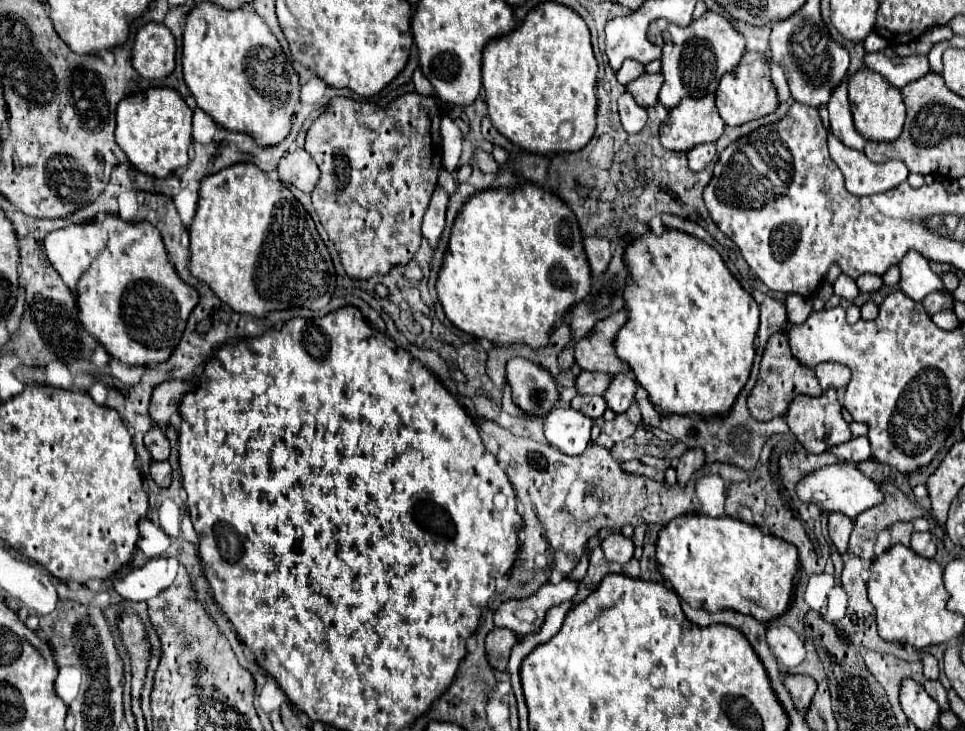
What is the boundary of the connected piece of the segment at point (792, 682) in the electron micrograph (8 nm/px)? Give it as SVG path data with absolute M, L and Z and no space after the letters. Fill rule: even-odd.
M785 676L783 678L783 684L785 688L789 690L791 698L793 698L793 704L797 710L807 710L809 704L811 704L811 698L817 690L817 682L809 676Z

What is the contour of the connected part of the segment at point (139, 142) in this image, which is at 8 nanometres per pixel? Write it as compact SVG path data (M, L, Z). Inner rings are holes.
M149 88L139 94L129 94L117 106L115 140L137 170L165 178L189 162L191 116L193 110L173 88Z

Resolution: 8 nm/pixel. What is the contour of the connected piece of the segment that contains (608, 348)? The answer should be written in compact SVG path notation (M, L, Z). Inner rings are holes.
M619 310L613 316L609 316L609 320L601 320L601 324L597 324L597 328L589 332L589 336L577 342L575 360L581 366L581 370L605 372L611 376L629 370L629 366L625 366L625 362L619 360L613 350L615 334L625 324L625 320L627 320L625 310Z

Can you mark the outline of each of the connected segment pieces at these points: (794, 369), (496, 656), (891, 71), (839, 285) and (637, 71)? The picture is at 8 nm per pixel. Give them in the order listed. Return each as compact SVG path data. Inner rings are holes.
M779 330L779 332L775 332L769 338L769 342L765 346L765 352L763 352L763 358L761 358L759 378L757 378L755 388L751 390L751 394L747 398L747 406L749 406L749 412L751 412L751 416L755 420L773 420L775 416L783 416L787 412L789 402L795 396L799 396L799 394L805 394L805 396L821 396L823 390L817 384L815 370L803 366L797 358L791 356L787 332L785 330Z
M493 628L485 638L485 652L489 666L497 672L505 672L507 658L511 652L511 646L517 642L517 636L509 632L507 628Z
M887 46L881 52L865 54L865 68L881 74L889 84L895 88L903 88L909 82L917 80L919 76L925 76L929 72L929 62L927 56L909 56L901 58L893 52L891 46Z
M841 274L841 276L833 282L833 290L835 290L837 296L847 298L847 300L855 300L855 296L859 294L859 288L857 288L855 280L849 278L849 276L845 276L845 274Z
M625 60L623 66L617 70L617 80L625 86L631 80L635 80L637 76L641 76L643 72L645 72L645 66L641 62L637 62L637 60Z

